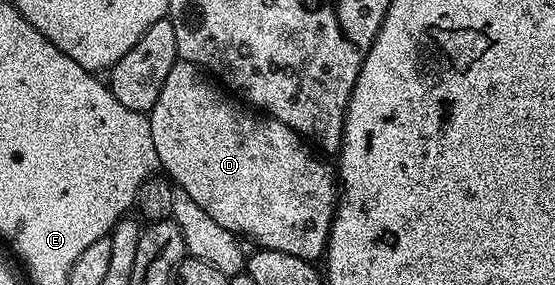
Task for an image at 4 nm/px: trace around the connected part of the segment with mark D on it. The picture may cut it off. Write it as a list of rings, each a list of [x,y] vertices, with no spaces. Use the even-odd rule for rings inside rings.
[[[179,59],[173,65],[173,69],[169,69],[169,77],[165,77],[165,85],[161,85],[161,93],[157,97],[157,105],[153,105],[153,109],[149,113],[151,128],[153,129],[153,145],[157,149],[160,168],[166,172],[172,184],[178,190],[189,193],[189,197],[193,197],[193,201],[197,201],[197,205],[201,205],[201,209],[205,209],[205,213],[209,213],[209,217],[213,217],[213,221],[217,221],[217,225],[221,225],[221,229],[229,229],[236,237],[248,235],[255,242],[255,245],[269,251],[293,253],[293,257],[301,257],[312,261],[322,260],[327,250],[327,238],[331,232],[331,222],[335,216],[335,205],[337,202],[336,172],[332,168],[330,171],[310,151],[312,148],[293,129],[289,129],[281,121],[272,119],[270,115],[256,113],[254,110],[248,109],[242,102],[224,94],[218,86],[215,86],[216,88],[210,87],[203,78],[205,78],[205,75],[200,68],[193,66],[189,61]]]

